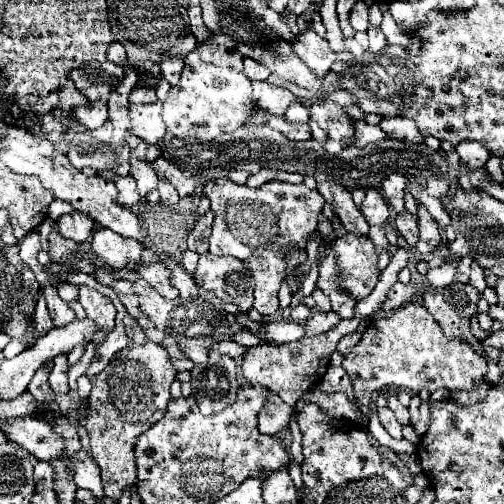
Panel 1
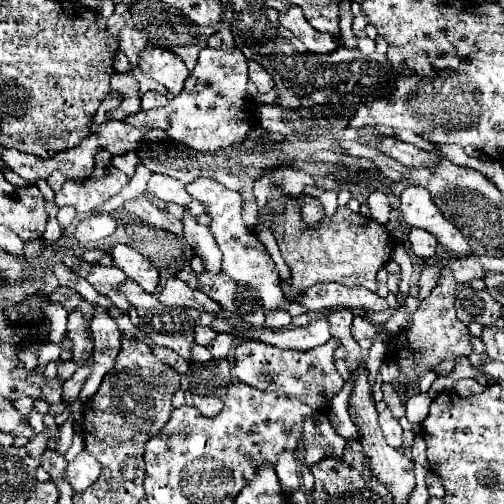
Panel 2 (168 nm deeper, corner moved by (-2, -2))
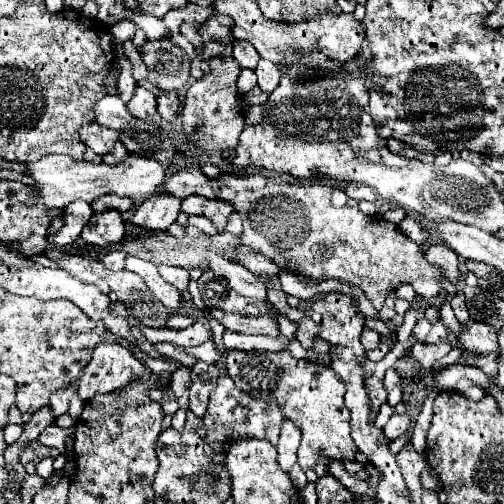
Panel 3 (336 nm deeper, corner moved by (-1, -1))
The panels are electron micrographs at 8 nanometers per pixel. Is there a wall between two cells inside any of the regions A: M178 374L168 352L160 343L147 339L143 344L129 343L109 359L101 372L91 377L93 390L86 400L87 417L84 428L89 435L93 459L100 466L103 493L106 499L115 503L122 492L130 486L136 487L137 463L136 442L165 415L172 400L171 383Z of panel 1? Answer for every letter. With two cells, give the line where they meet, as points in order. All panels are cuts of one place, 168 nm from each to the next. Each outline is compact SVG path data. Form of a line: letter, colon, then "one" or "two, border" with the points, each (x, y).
A: one

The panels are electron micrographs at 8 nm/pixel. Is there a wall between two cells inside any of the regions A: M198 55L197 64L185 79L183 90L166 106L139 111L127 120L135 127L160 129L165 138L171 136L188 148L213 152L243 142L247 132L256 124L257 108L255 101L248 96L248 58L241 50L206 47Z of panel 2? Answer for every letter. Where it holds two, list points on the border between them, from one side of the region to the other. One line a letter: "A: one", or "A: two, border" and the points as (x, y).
A: one

